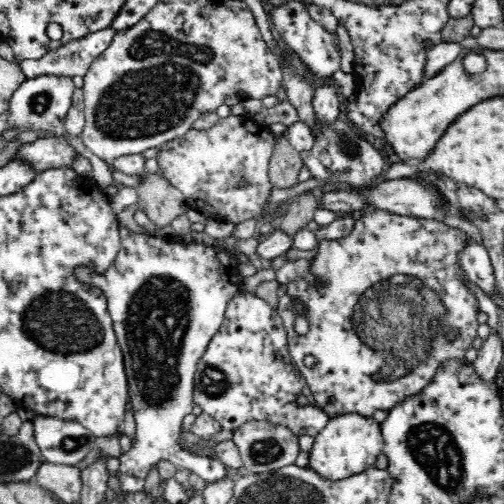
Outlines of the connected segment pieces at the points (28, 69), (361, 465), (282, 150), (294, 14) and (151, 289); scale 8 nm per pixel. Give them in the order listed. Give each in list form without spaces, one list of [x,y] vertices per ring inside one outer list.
[[[106,27],[78,40],[71,40],[36,59],[19,61],[28,79],[39,76],[74,78],[84,76],[97,56],[100,56],[115,32]]]
[[[356,413],[338,415],[329,419],[326,426],[315,436],[311,450],[308,452],[306,466],[318,475],[318,478],[338,482],[364,472],[366,468],[375,466],[376,456],[383,452],[385,442],[381,433],[381,424],[373,417],[365,417]]]
[[[287,129],[274,141],[274,152],[269,160],[269,177],[277,188],[288,188],[297,184],[298,172],[302,170],[302,156],[289,141]]]
[[[290,1],[284,6],[272,8],[271,26],[273,30],[279,32],[279,35],[283,35],[285,44],[288,44],[289,48],[299,54],[301,60],[305,62],[309,74],[330,78],[333,73],[340,70],[342,52],[338,47],[340,46],[338,35],[322,28],[322,24],[310,17],[301,2]]]
[[[120,225],[119,238],[121,239],[121,251],[118,253],[117,259],[112,263],[112,266],[110,266],[106,272],[100,274],[94,271],[92,267],[80,265],[74,270],[73,274],[74,277],[81,282],[81,284],[88,285],[90,288],[97,287],[106,295],[107,305],[111,319],[114,323],[113,327],[115,328],[118,343],[120,343],[122,346],[122,351],[124,352],[125,369],[127,375],[129,376],[129,391],[133,404],[133,416],[135,418],[137,428],[137,441],[129,451],[122,453],[119,456],[121,473],[126,474],[126,476],[135,476],[145,480],[148,468],[150,468],[152,464],[157,464],[157,462],[162,460],[162,458],[169,458],[169,461],[173,462],[173,464],[179,469],[188,468],[188,470],[192,470],[209,484],[216,480],[220,480],[220,478],[224,478],[224,476],[227,476],[226,469],[224,468],[224,462],[222,462],[220,459],[215,459],[210,456],[201,457],[195,455],[194,453],[191,453],[190,450],[186,451],[183,446],[178,444],[178,436],[181,434],[182,422],[185,419],[185,416],[188,416],[188,414],[192,412],[192,408],[194,408],[195,402],[193,401],[193,392],[195,386],[197,362],[202,359],[202,356],[205,355],[206,350],[208,350],[210,346],[210,342],[212,342],[214,335],[217,334],[218,329],[224,320],[225,310],[229,300],[232,300],[232,298],[240,294],[243,277],[238,271],[238,266],[241,261],[236,258],[234,254],[227,253],[224,249],[221,249],[217,245],[205,246],[204,244],[197,243],[180,244],[178,240],[179,237],[179,235],[176,235],[172,239],[162,239],[153,236],[151,237],[147,234],[136,234],[136,232],[132,232],[130,228]]]

